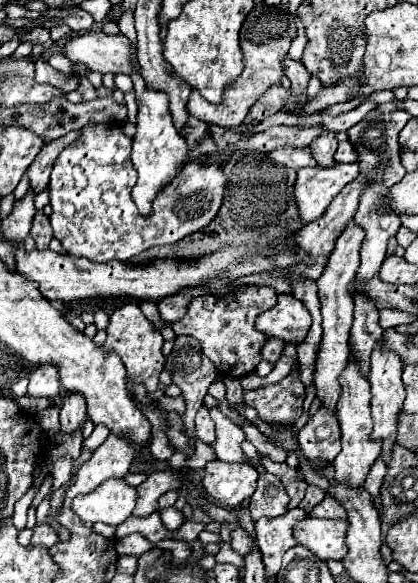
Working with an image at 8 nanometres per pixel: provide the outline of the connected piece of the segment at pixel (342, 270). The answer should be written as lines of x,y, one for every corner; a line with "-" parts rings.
348,222
344,232
340,234
340,238
336,240
336,248
330,254
330,262
324,270
324,274
318,278
318,298
322,304
322,348
318,354
318,362
316,362
316,394
322,398
322,406
328,410
336,410
336,402
340,398
340,384
338,384
338,376
346,366
348,360
348,338
350,338
350,326
352,326
352,310
354,310
354,300
348,296
348,284
354,280
358,264
360,264
360,252
358,248
362,246
362,226

